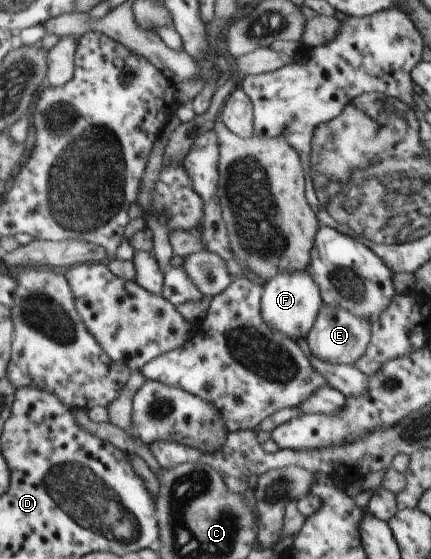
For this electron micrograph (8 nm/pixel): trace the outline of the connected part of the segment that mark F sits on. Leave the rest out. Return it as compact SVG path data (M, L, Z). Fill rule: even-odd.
M283 272L263 283L261 311L263 321L275 332L286 335L292 340L305 340L316 322L320 307L323 305L318 285L305 272Z

